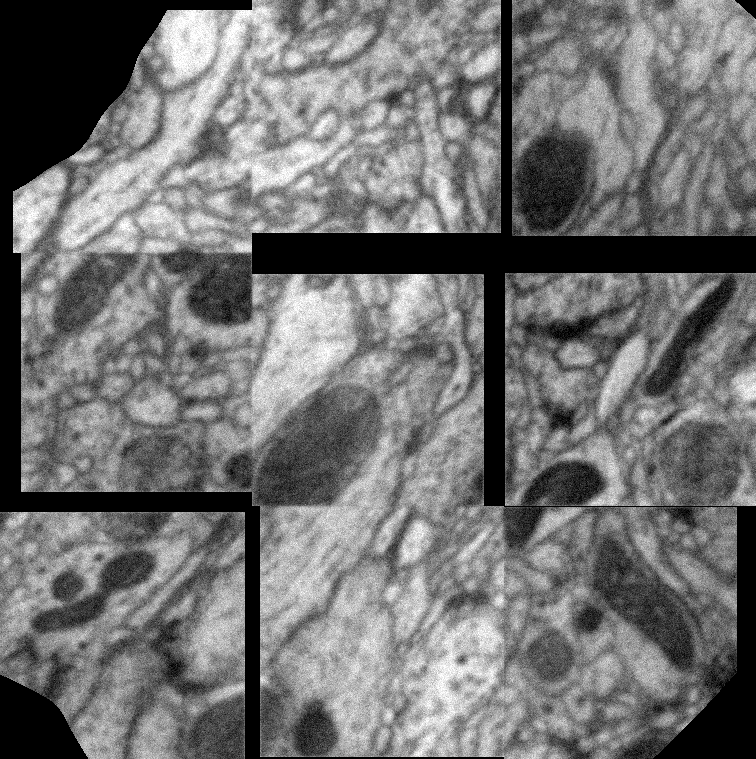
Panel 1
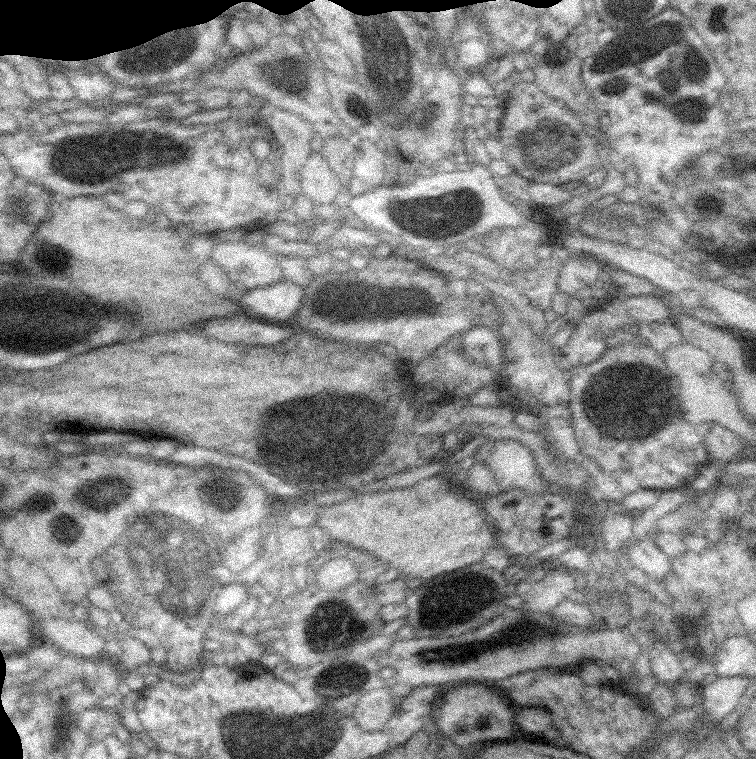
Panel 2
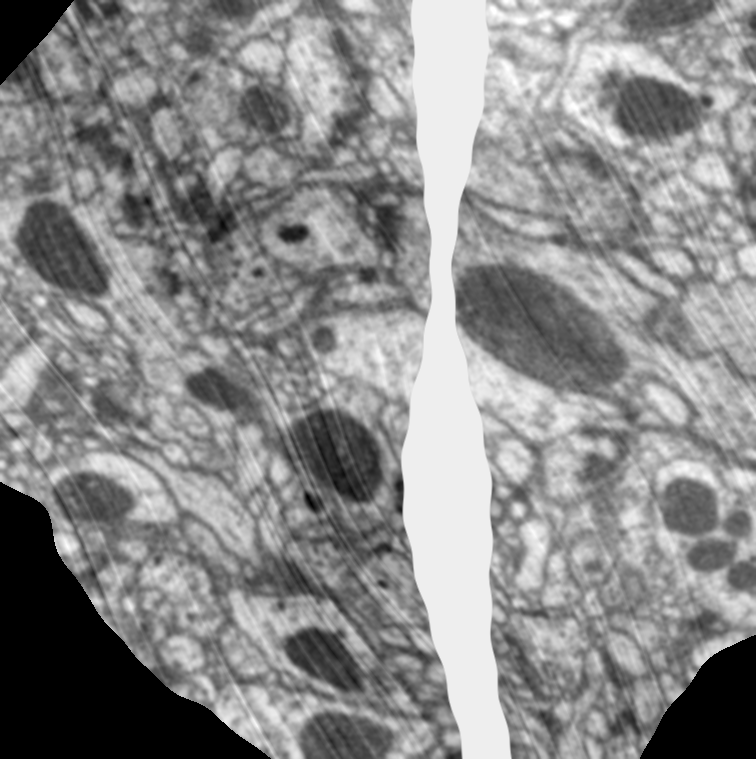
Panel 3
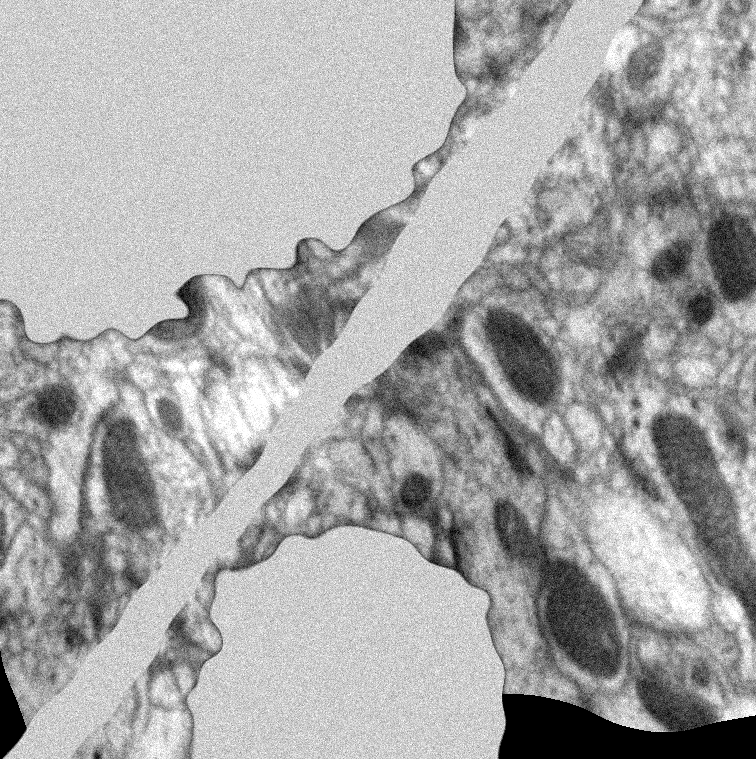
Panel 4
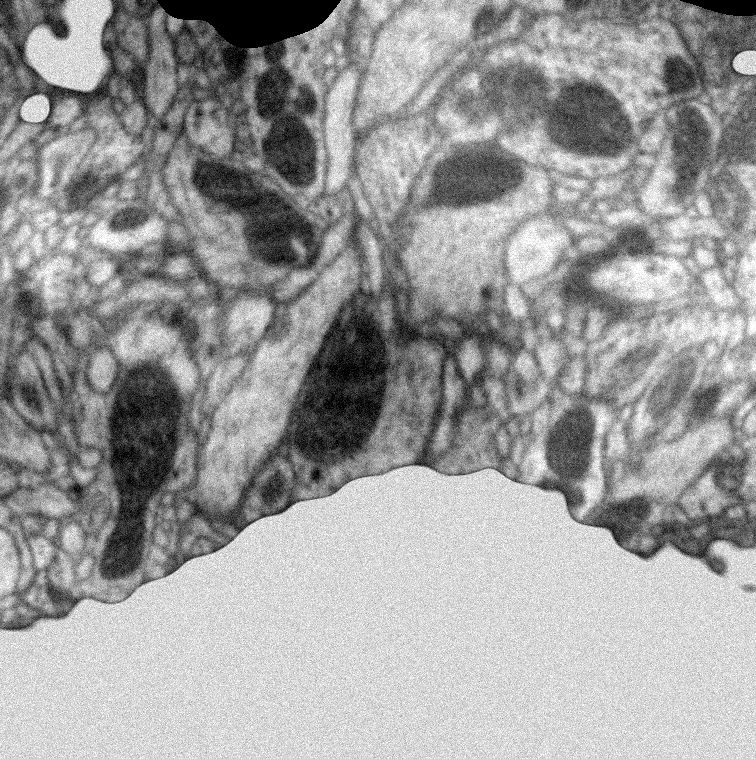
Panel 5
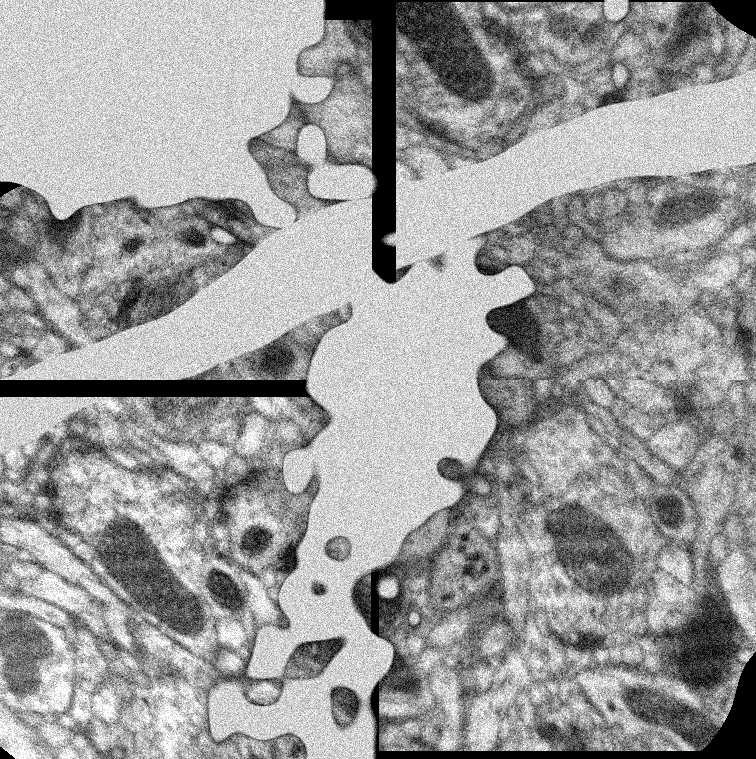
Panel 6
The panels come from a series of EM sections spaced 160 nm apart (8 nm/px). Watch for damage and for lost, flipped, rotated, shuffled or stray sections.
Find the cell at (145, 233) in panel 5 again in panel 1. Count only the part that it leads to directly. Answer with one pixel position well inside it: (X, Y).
(148, 401)

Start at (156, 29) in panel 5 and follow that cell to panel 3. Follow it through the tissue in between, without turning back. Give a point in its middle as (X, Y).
(623, 652)

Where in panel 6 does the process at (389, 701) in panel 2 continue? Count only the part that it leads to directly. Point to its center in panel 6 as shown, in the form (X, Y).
(230, 636)

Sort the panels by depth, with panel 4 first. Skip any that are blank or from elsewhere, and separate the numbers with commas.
4, 6, 2, 1, 3, 5

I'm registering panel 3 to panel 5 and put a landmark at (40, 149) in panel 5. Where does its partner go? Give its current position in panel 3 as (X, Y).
(531, 708)

